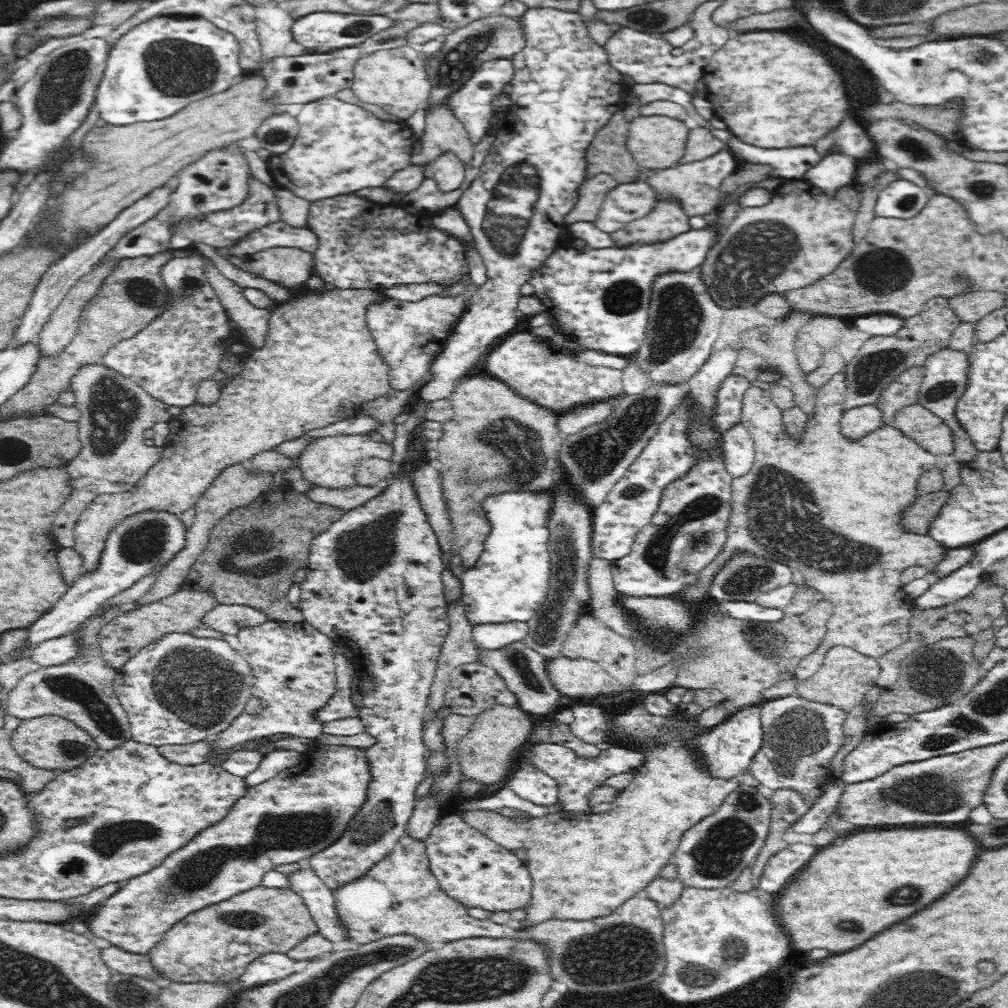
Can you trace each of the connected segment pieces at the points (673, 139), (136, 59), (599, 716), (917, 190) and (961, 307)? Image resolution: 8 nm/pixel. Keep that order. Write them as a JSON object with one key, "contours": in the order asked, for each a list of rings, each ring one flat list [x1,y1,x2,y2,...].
{"contours":[[[644,116,634,118,628,124,625,138,626,150,638,166,644,169,667,169,674,167,684,154,688,127,669,116]],[[154,16,152,20,144,20,120,36,113,44,107,58,107,71,97,88,94,108,98,110,98,117,106,120,108,125,114,127,126,127,134,123,150,123,152,121,168,119,176,112,186,108,188,104,196,99,203,99,210,95,215,95,227,91,232,85,236,85,236,76,241,75,239,40,232,33,218,28,212,21,202,18,202,16]],[[590,704,569,709,574,715,569,729,576,739,592,745,608,741,604,730,604,714,608,713,606,710,600,710,598,706,590,706]],[[898,178,877,195,874,212,885,219,910,219,926,207,931,196,920,185]],[[974,290,948,298,948,306,962,324,976,323,986,314,990,314,1004,305,1004,295,996,291]]]}

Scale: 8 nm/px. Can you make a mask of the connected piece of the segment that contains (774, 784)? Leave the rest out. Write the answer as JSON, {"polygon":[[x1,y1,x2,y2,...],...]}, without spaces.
{"polygon":[[797,696,766,701,760,710,762,744,752,756,748,769,764,789,793,788,815,803,826,784,836,779,830,775,830,758,844,745,842,724,846,715,828,704,809,702]]}

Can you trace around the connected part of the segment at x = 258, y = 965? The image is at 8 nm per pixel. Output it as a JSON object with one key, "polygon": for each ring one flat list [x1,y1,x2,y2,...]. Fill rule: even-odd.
{"polygon":[[264,953,256,957,239,977,244,989,283,979,294,973,294,961,286,953]]}

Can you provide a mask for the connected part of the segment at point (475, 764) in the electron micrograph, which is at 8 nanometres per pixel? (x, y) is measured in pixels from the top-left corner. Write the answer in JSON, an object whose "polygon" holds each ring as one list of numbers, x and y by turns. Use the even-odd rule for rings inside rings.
{"polygon":[[492,704,472,718,469,732,458,742,457,756,463,776,485,785,500,782,509,776,516,762,517,753,528,746,533,722,526,711,518,706]]}

